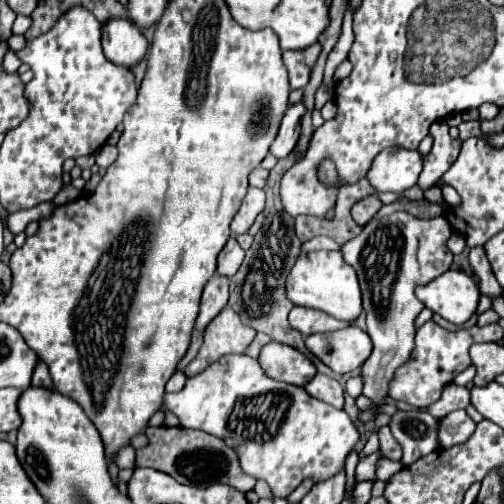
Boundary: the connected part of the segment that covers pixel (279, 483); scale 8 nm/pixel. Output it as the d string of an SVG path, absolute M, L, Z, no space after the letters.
M222 355L222 359L208 365L202 373L188 377L182 391L168 393L166 407L170 407L170 411L180 419L182 427L200 429L222 437L222 441L238 453L242 469L256 479L264 479L270 485L272 495L284 499L306 477L314 477L318 483L344 469L346 455L358 441L358 429L342 409L330 407L328 403L310 397L302 387L270 379L258 367L258 361L248 355Z

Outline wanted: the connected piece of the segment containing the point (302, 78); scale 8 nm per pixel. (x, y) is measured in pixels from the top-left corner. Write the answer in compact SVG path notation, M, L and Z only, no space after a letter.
M318 43L298 49L298 51L284 51L284 65L288 69L292 89L306 87L306 83L310 79L310 67L314 65L314 59L318 59L318 53L320 53Z

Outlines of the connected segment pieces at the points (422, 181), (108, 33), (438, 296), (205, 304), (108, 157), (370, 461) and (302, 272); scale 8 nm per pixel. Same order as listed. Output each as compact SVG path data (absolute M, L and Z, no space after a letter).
M434 123L430 127L430 133L434 137L434 147L428 155L424 155L424 169L418 179L420 189L430 189L438 183L438 179L458 159L460 145L462 145L460 139L452 139L446 135L446 125L442 123Z
M112 17L110 23L104 25L102 47L112 63L134 67L146 55L148 41L132 21Z
M446 271L428 287L418 287L418 299L446 321L462 325L476 313L480 291L470 275Z
M214 275L202 293L202 305L200 305L200 315L196 319L196 329L202 331L228 303L228 281L222 275Z
M104 145L104 147L96 153L96 165L106 169L108 165L112 165L112 163L116 161L116 157L118 157L118 149L116 149L116 147L110 147L110 145Z
M376 451L376 453L372 453L372 455L366 455L366 457L362 457L360 461L358 461L358 465L356 465L356 481L354 481L354 487L358 485L358 483L362 483L362 481L376 481L376 465L378 465L378 461L382 459L384 455L382 455L382 451Z
M314 251L300 253L294 267L286 277L286 297L300 307L320 309L340 321L352 323L362 313L362 295L356 279L356 271L342 263L340 251Z

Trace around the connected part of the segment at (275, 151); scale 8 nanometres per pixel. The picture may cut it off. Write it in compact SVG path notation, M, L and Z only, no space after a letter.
M302 103L290 105L286 109L282 123L280 123L280 129L278 129L278 135L276 135L274 143L270 145L270 153L274 157L278 157L278 159L286 157L296 147L296 141L300 135L300 119L304 113L306 113L306 109L302 107Z

